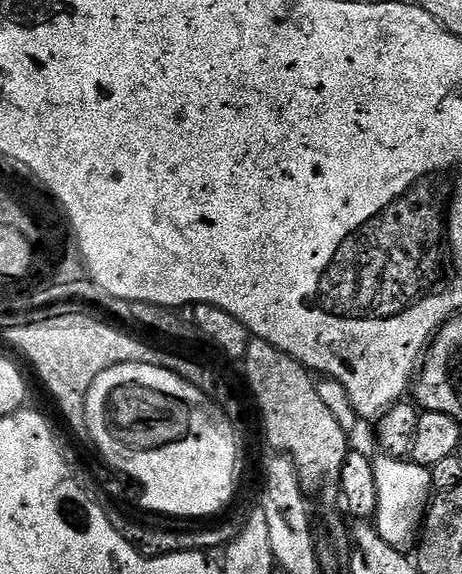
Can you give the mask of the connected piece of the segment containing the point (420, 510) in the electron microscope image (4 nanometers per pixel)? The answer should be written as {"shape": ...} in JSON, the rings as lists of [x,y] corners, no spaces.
{"shape":[[[380,457],[374,462],[374,481],[378,481],[378,509],[374,516],[376,532],[382,537],[382,541],[386,541],[386,545],[390,545],[394,549],[407,552],[409,549],[415,548],[424,526],[424,516],[428,514],[428,504],[434,495],[431,470],[419,467],[418,464],[411,461]]]}

